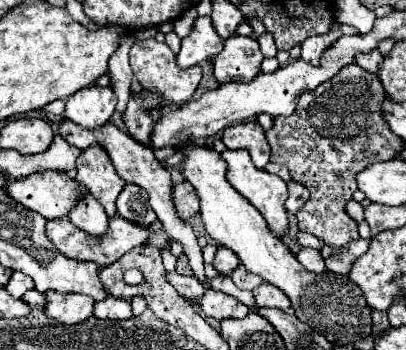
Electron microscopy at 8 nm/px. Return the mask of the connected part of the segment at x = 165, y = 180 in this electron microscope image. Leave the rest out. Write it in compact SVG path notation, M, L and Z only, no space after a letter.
M65 119L59 127L59 133L63 135L63 139L67 139L71 145L75 147L89 147L89 145L95 145L99 143L101 147L107 149L117 173L127 181L127 183L137 183L139 187L143 187L147 193L149 193L149 201L151 201L151 207L153 211L157 213L157 219L161 221L163 225L163 231L177 243L183 245L183 253L187 255L189 259L189 265L193 269L193 275L199 279L199 283L205 287L205 289L211 289L209 285L209 279L205 275L205 265L203 265L203 253L201 253L201 247L197 243L197 237L193 233L193 227L189 223L185 223L177 209L175 209L175 203L173 203L173 183L171 183L171 175L169 171L161 165L161 161L155 157L155 153L151 151L151 147L147 145L141 145L139 141L135 141L129 133L121 131L117 125L101 125L101 127L95 127L95 129L85 129L85 127L79 127L77 123Z

